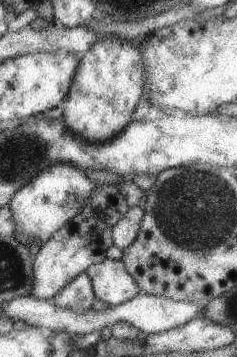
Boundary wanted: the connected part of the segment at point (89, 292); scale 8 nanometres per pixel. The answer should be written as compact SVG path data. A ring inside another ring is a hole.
M81 272L64 285L58 294L54 294L49 300L52 306L58 308L70 308L74 312L86 312L90 310L94 302L94 293L88 274Z

